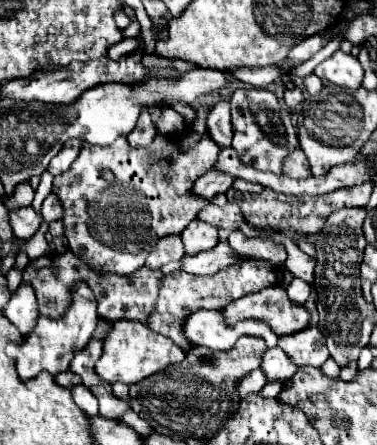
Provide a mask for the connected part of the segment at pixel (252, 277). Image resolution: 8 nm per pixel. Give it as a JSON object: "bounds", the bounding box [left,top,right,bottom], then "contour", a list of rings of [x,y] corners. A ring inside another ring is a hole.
{"bounds":[146,261,278,353],"contour":[[[240,261],[232,265],[230,269],[224,269],[222,273],[214,273],[208,277],[196,277],[186,271],[172,271],[162,277],[162,289],[158,291],[158,301],[154,305],[154,313],[150,313],[150,321],[146,321],[146,327],[152,331],[170,337],[178,347],[188,353],[194,343],[186,341],[186,335],[182,335],[182,321],[190,317],[190,313],[196,313],[198,309],[224,309],[230,301],[236,301],[248,293],[260,291],[264,287],[272,287],[278,283],[278,267],[268,261]]]}

